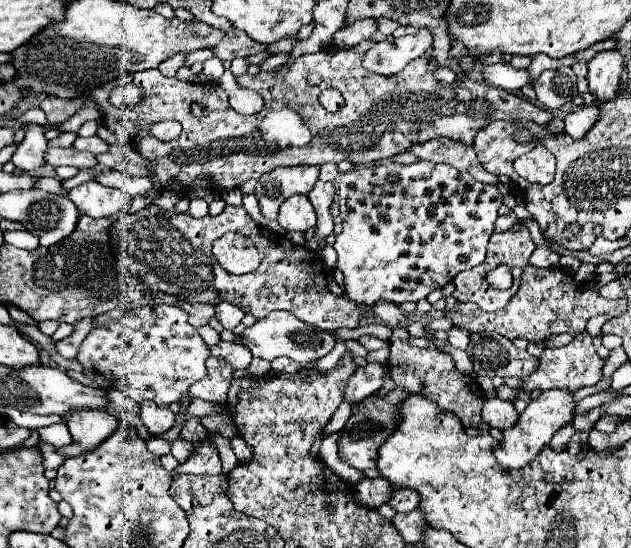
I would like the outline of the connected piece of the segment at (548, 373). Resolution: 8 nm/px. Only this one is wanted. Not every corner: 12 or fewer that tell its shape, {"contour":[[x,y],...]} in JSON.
{"contour":[[581,333],[561,349],[545,349],[537,371],[497,397],[561,389],[575,393],[601,379],[603,359]]}

